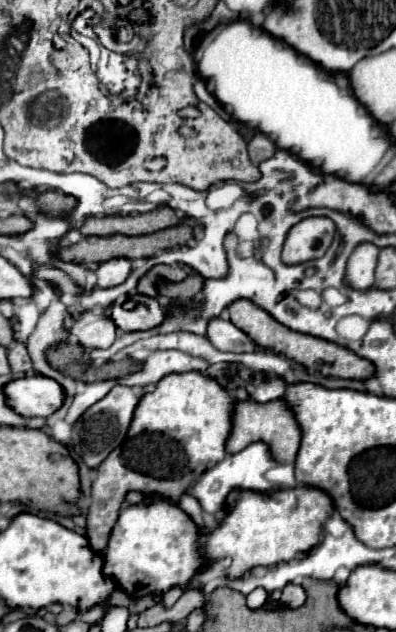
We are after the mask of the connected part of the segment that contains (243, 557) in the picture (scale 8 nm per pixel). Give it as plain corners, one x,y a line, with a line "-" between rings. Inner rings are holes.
293,487
293,489
281,489
271,493
257,493
257,491
233,491
227,499
227,517
215,529
211,535
199,535
197,525
191,521
191,517
181,511
171,501
153,501
153,503
139,503
125,511
121,511
107,549
105,549
105,567
103,573
111,575
119,581
119,587
131,597
143,597
151,595
155,591
163,593
171,589
173,585
185,587
193,575
197,575
197,567
201,563
211,565
215,559
231,557
233,565
227,569
229,577
241,577
245,571
257,567
257,565
275,565
277,561
291,561
291,559
303,559
309,555
309,551
319,543
319,535
323,531
323,525
333,515
335,507
331,507
331,499
327,499
325,491
319,491
317,487

